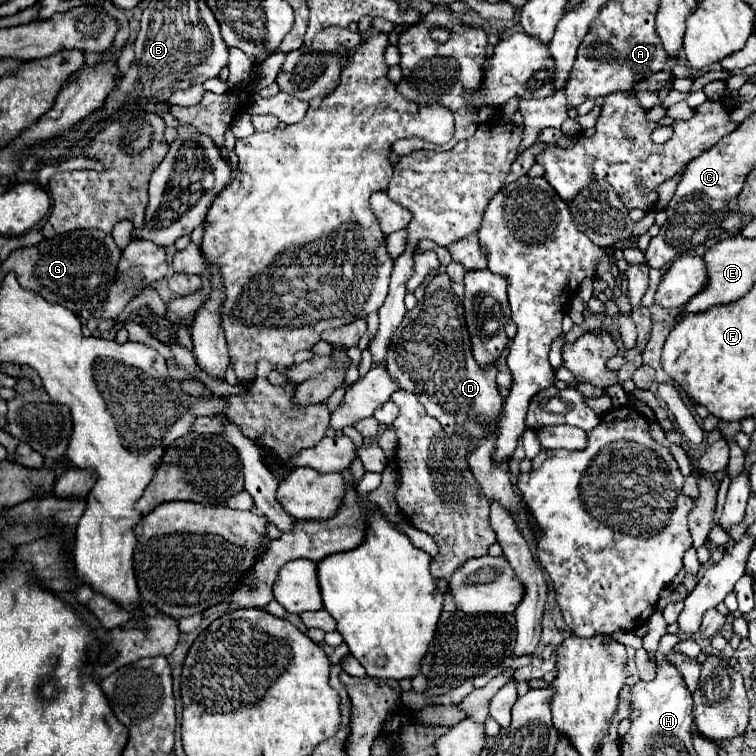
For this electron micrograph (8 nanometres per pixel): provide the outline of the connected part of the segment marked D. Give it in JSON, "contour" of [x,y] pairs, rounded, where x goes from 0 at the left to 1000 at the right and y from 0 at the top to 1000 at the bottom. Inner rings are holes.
{"contour":[[[590,361],[574,366],[550,406],[537,414],[526,440],[519,446],[511,485],[526,501],[534,517],[545,517],[561,541],[582,557],[590,573],[601,573],[603,562],[640,549],[643,560],[661,549],[667,528],[656,515],[659,488],[653,483],[638,488],[622,464],[622,443],[614,427],[614,377],[595,372]]]}

